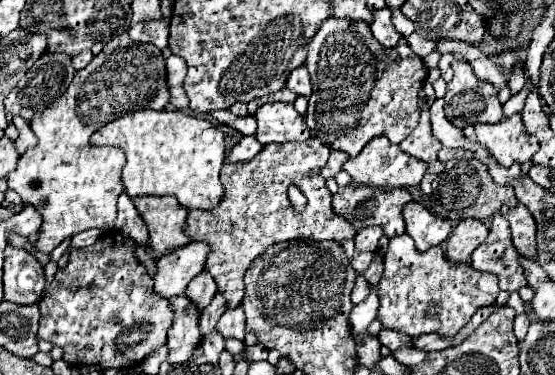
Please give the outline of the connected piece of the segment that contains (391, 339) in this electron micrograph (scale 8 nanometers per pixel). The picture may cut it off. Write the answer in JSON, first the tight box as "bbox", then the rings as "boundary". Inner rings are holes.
{"bbox":[379,328,413,350],"boundary":[[[381,328],[379,332],[379,342],[383,346],[387,346],[389,350],[399,350],[399,348],[409,348],[413,346],[411,344],[411,338],[403,332],[397,332],[397,330],[391,330],[391,328]]]}

